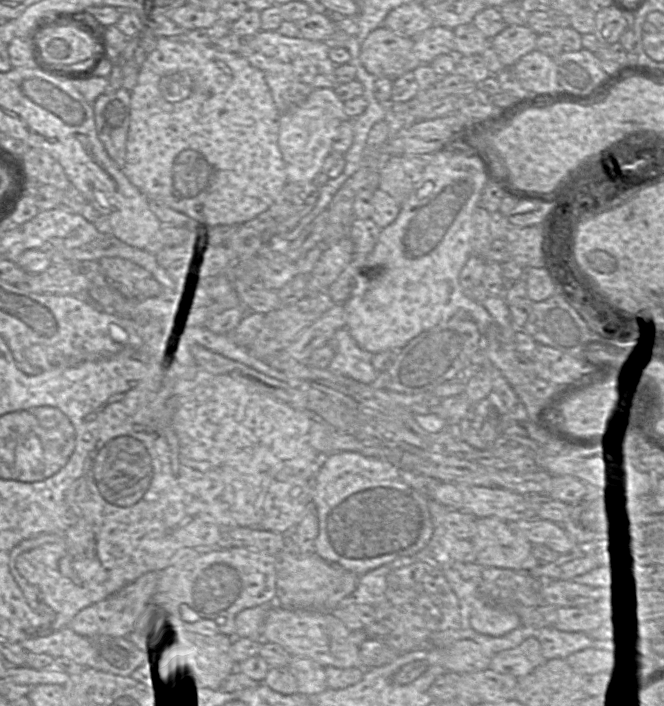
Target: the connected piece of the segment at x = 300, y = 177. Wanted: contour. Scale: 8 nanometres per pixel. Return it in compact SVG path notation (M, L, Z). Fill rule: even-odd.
M330 88L314 90L304 101L282 113L278 144L286 163L288 181L311 182L322 170L340 125L347 118L344 102Z

